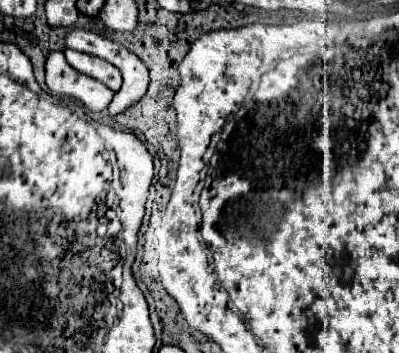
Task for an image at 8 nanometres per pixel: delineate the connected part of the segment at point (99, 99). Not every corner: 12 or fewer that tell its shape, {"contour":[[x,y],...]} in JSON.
{"contour":[[62,51],[46,57],[54,95],[80,99],[102,113],[114,95],[104,83],[74,71]]}

